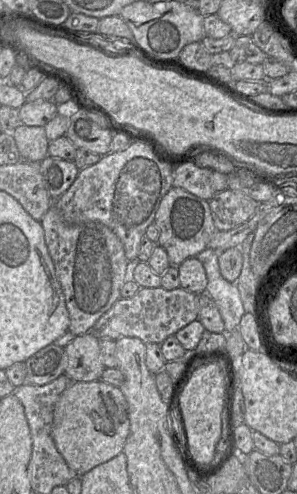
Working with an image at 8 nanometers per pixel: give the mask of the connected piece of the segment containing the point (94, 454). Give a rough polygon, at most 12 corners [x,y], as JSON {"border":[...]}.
{"border":[[72,381],[52,438],[78,477],[121,453],[122,391]]}

